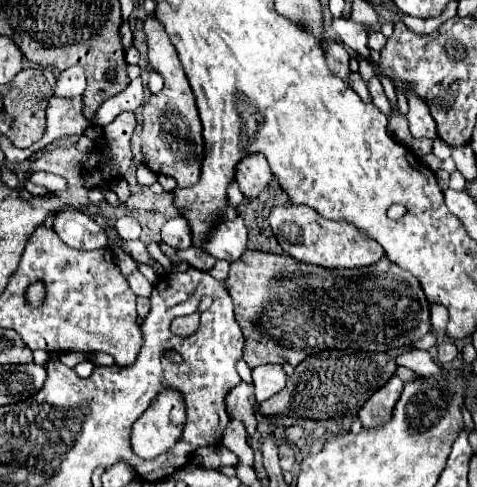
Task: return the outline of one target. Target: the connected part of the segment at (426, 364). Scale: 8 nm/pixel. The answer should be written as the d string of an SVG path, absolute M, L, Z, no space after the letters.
M416 347L402 351L400 357L396 357L396 363L412 369L418 377L422 377L422 375L430 377L430 375L440 373L440 367L430 359L428 351L422 351L422 349L416 349Z

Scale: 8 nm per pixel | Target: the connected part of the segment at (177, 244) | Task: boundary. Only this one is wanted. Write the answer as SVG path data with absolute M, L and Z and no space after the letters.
M174 217L162 227L162 241L174 249L188 249L192 245L192 231L184 217Z

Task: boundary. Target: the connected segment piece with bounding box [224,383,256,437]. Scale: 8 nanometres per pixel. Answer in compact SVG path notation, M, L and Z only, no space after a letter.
M248 383L236 385L232 391L226 395L226 409L232 417L240 419L248 431L248 437L252 437L256 429L256 417L252 411L252 401L254 401L254 387Z

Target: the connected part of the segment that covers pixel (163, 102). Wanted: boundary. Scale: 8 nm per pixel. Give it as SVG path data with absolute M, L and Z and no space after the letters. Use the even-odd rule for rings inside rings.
M148 17L144 21L144 33L148 37L148 59L150 65L164 77L164 89L148 99L142 109L142 155L144 163L162 175L170 175L176 179L180 187L192 187L198 183L204 161L204 139L202 139L202 121L198 117L198 107L194 93L190 89L188 77L178 61L178 53L168 41L168 35L156 17ZM168 163L172 163L178 171L168 171Z

